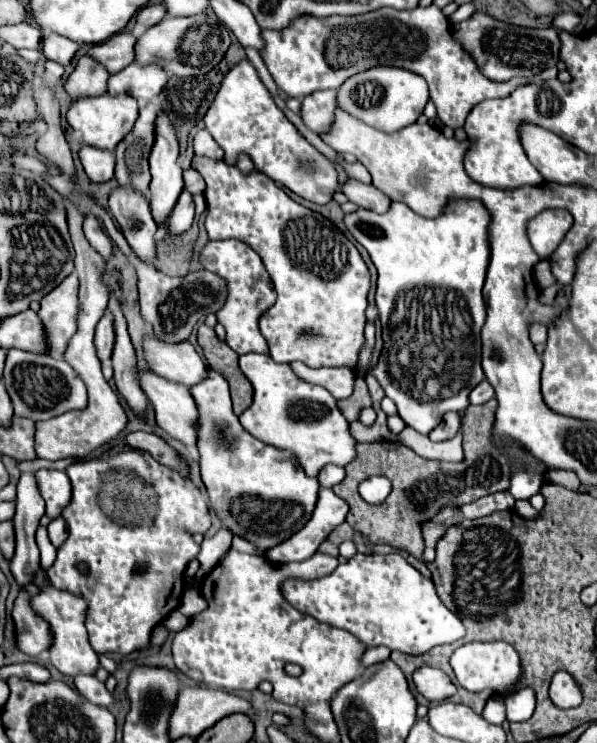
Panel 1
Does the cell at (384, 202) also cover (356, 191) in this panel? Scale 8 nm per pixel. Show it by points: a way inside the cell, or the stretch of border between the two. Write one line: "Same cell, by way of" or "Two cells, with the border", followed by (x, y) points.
Same cell, by way of (370, 196)

